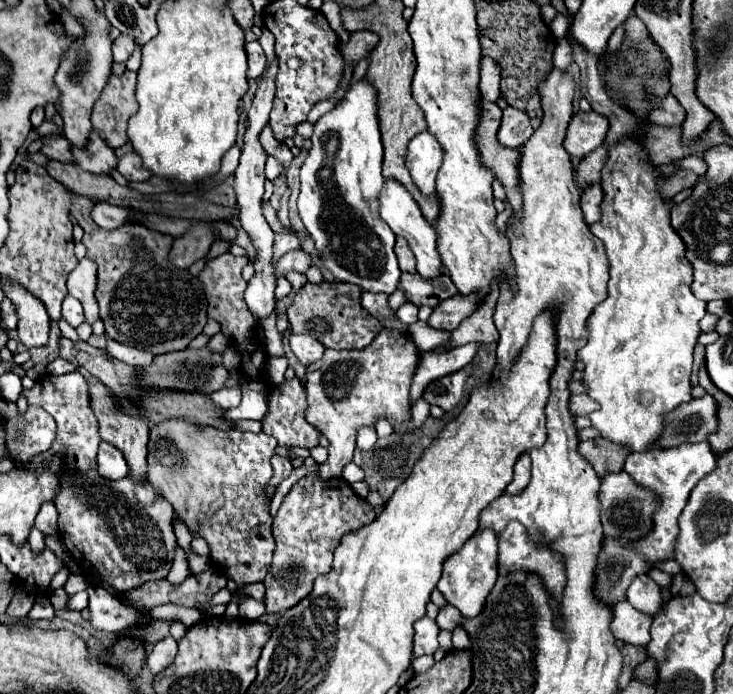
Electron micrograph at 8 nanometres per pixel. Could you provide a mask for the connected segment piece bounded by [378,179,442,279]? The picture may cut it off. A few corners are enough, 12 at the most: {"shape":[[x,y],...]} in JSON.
{"shape":[[386,179],[380,217],[410,243],[418,273],[442,273],[436,231],[408,189]]}

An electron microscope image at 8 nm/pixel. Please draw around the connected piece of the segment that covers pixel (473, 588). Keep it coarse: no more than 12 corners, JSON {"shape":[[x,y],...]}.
{"shape":[[472,535],[442,567],[438,589],[474,617],[498,579],[498,539]]}

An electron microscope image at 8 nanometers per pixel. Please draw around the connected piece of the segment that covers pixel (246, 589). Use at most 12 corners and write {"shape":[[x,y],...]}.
{"shape":[[263,582],[246,584],[237,588],[260,602],[264,601]]}

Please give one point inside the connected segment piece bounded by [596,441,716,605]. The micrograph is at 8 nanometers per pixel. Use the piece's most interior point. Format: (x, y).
(671, 473)

